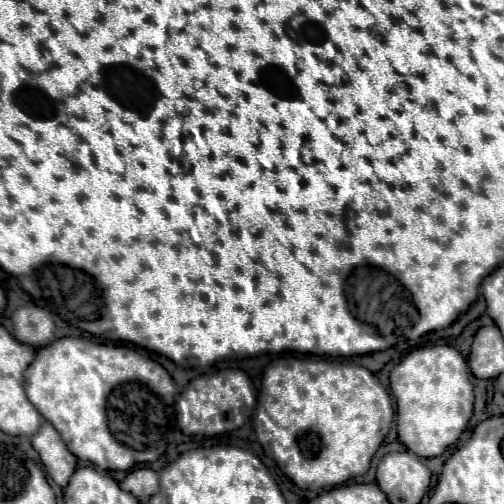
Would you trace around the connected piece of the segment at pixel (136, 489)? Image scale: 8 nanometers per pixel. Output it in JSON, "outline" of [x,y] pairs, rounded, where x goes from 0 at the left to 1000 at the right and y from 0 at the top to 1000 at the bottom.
{"outline":[[[276,927],[240,954],[240,970],[264,978],[276,990],[292,990],[315,978],[315,946],[300,927]]]}

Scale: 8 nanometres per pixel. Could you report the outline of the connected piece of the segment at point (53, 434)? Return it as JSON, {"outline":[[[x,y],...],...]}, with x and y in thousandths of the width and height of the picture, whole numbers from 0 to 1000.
{"outline":[[[89,835],[81,851],[62,867],[62,883],[77,899],[97,946],[117,966],[129,966],[153,927],[153,907],[133,891],[113,851]]]}

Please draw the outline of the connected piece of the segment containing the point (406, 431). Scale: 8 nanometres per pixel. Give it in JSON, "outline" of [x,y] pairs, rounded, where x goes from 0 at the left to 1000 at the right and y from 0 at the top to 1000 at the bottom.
{"outline":[[[863,685],[815,696],[772,744],[776,776],[788,792],[788,855],[792,875],[831,907],[867,907],[895,887],[927,847],[938,819],[938,760],[931,756],[931,732],[919,704],[891,685]]]}

